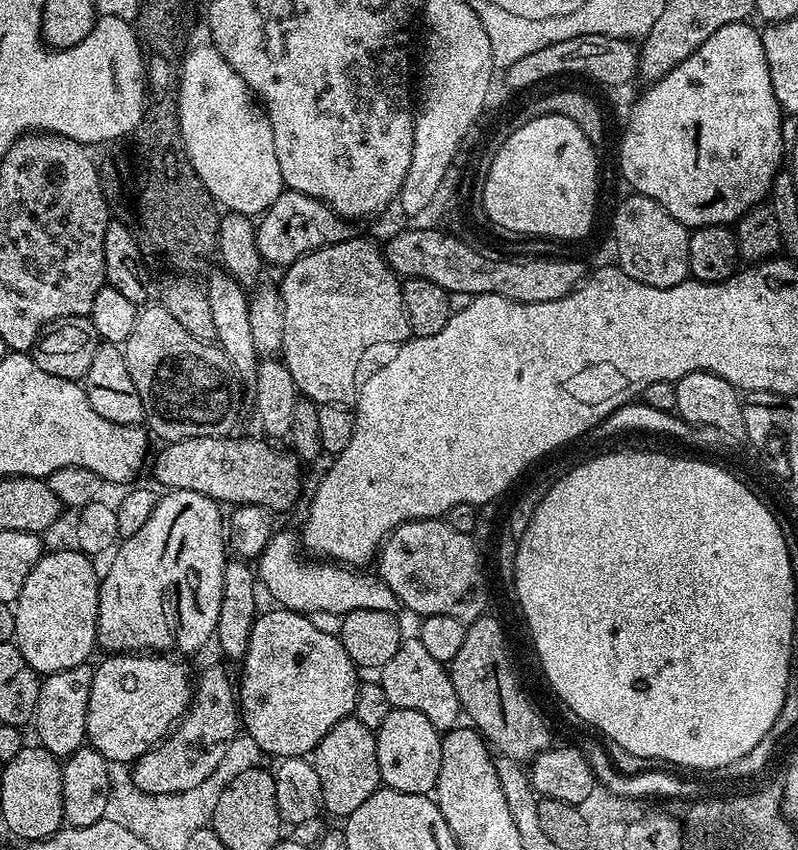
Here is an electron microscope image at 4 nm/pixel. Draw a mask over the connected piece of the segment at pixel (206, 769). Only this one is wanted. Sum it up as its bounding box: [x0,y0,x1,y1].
[131,664,241,795]

